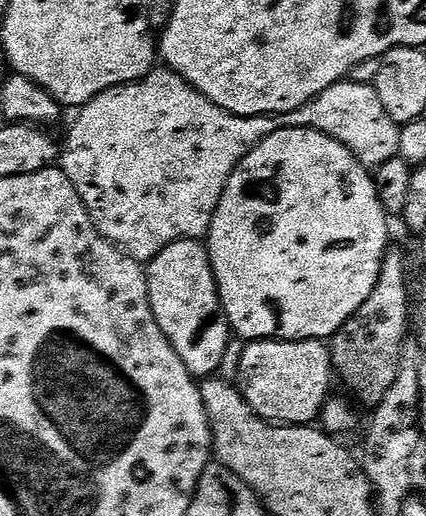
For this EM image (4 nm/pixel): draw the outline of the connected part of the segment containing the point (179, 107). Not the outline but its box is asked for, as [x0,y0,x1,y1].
[59,69,401,265]

